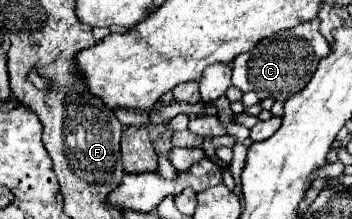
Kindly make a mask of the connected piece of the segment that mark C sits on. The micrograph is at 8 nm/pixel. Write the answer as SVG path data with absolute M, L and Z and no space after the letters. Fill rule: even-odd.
M318 19L312 23L300 23L292 29L278 31L276 35L262 39L252 51L238 55L238 59L232 63L232 85L242 93L254 91L260 101L268 97L274 101L284 101L290 99L290 95L302 91L302 87L306 87L310 81L310 75L314 75L318 63L330 53L330 45L318 27Z

